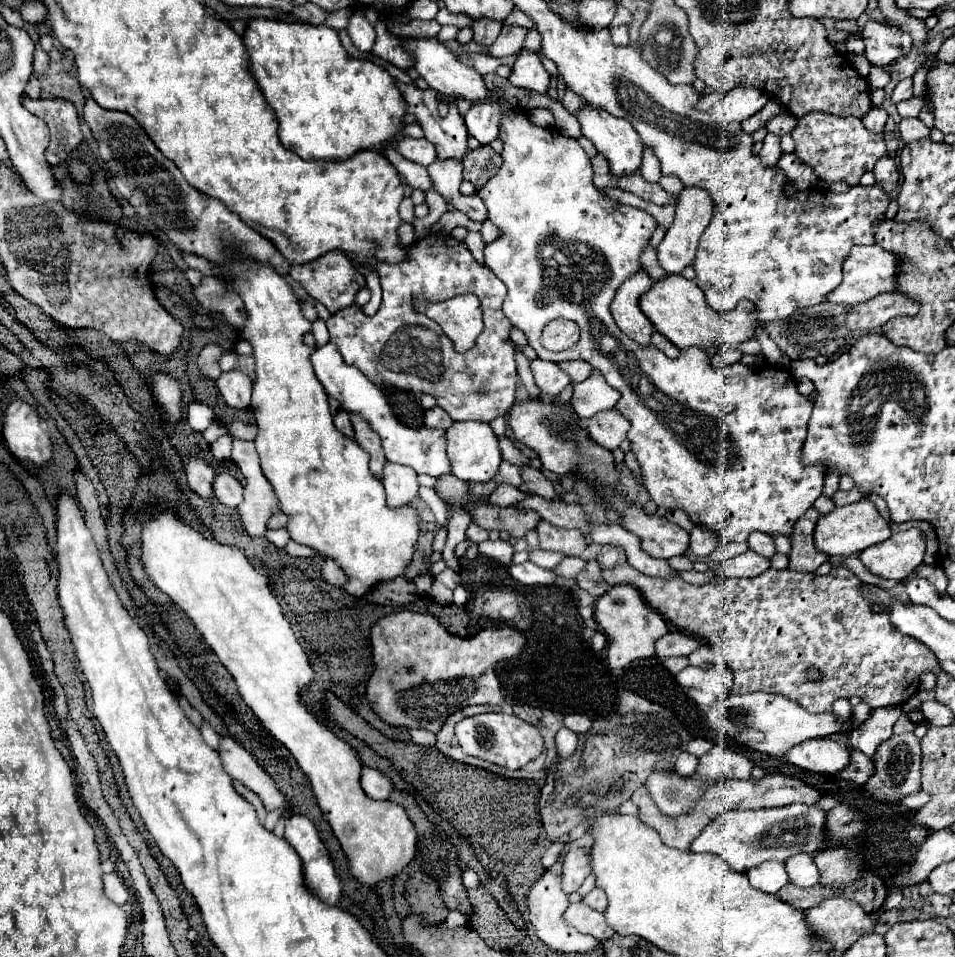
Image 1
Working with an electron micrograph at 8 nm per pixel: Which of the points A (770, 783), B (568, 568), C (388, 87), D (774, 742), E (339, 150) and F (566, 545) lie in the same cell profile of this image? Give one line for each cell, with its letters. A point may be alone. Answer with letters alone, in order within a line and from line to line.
A
B
C E
D
F

